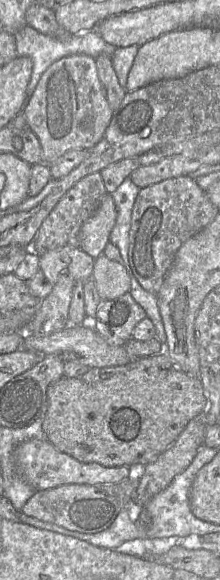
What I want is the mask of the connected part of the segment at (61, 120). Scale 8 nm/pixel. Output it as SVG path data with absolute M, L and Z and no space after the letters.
M85 54L62 57L51 64L23 109L27 125L42 147L42 163L50 165L69 150L90 149L103 137L113 109L99 79L96 60Z

